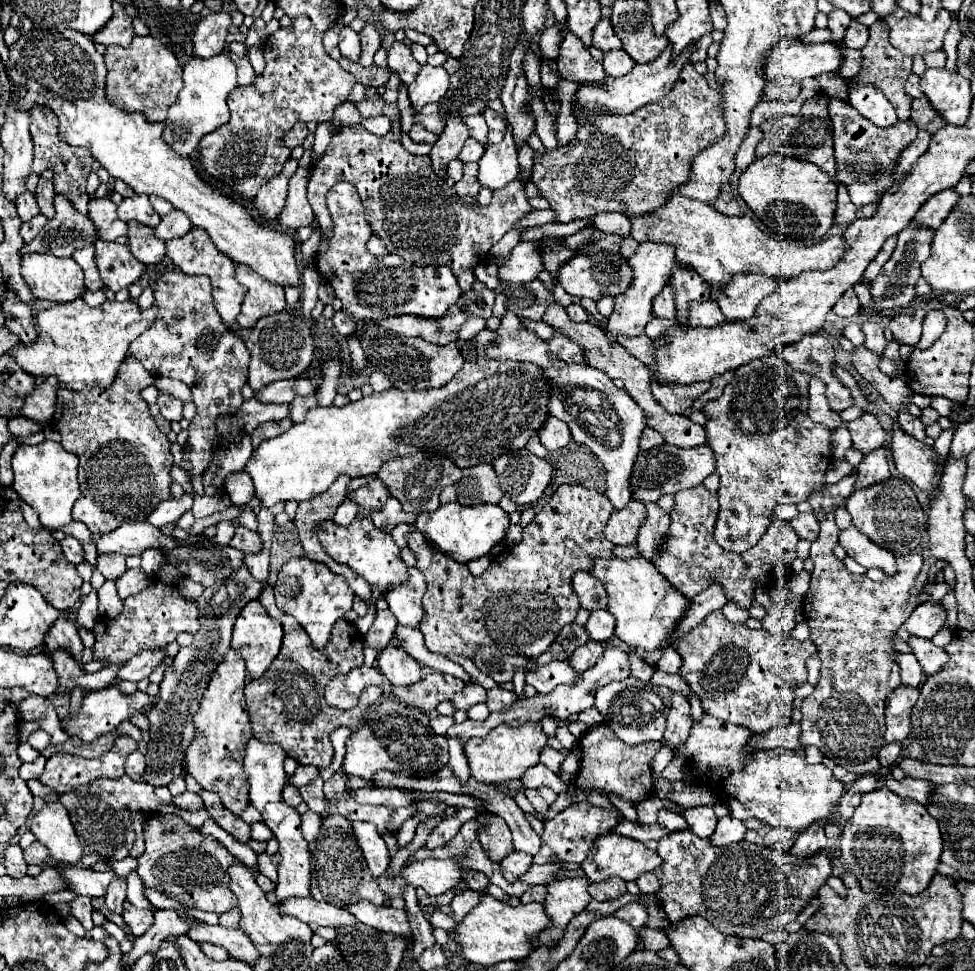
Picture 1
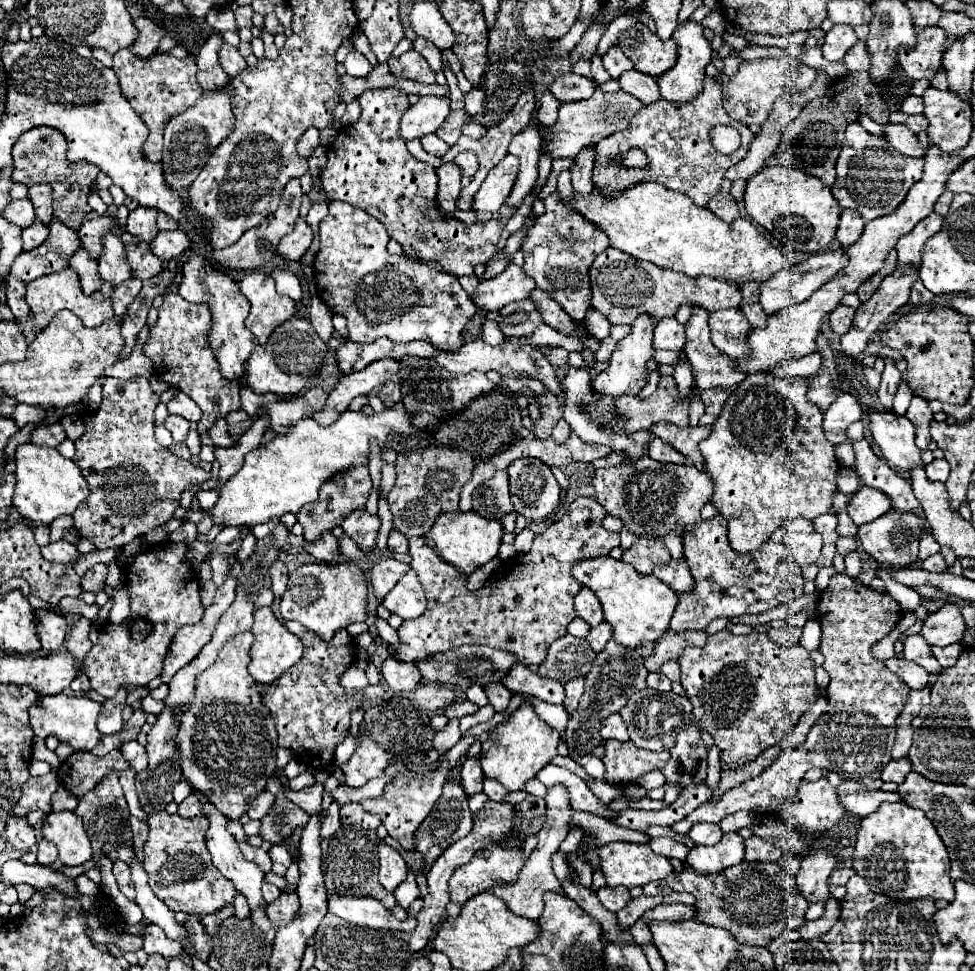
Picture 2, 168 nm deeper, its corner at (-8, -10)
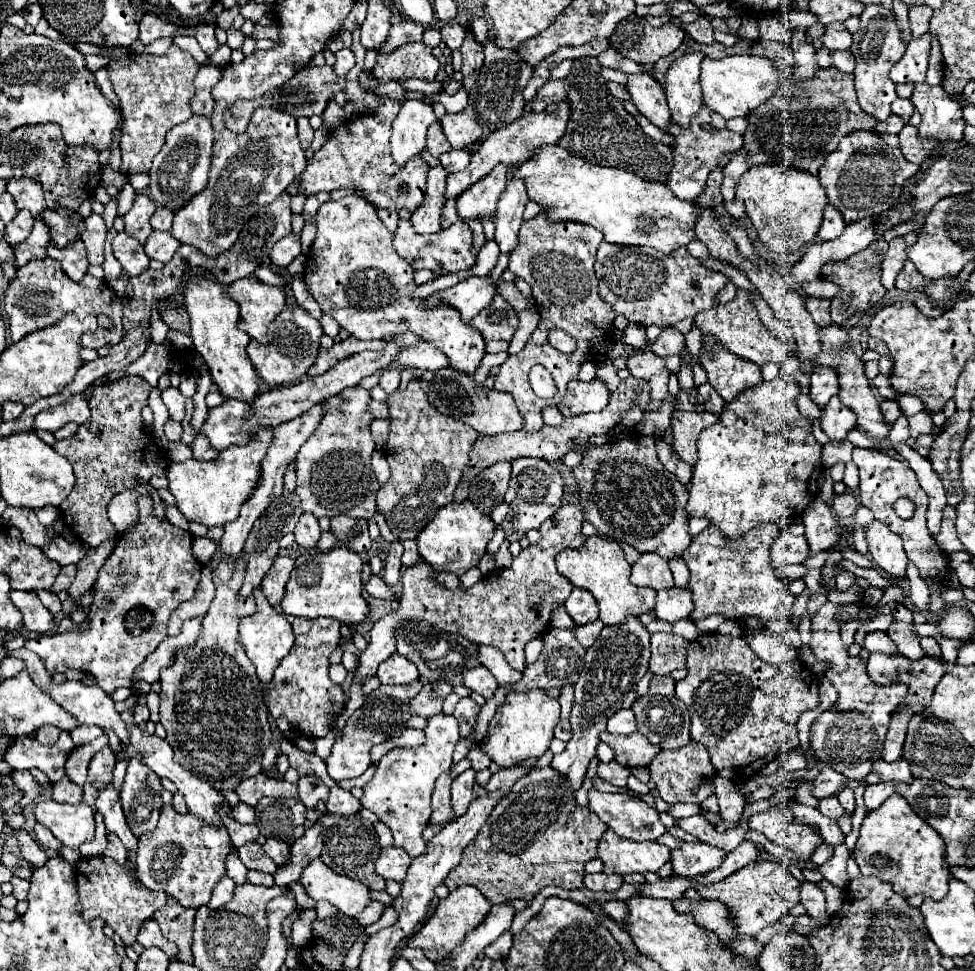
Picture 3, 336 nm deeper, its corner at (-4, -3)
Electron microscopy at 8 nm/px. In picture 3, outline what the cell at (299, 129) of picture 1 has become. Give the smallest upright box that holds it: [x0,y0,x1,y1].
[298,117,314,149]

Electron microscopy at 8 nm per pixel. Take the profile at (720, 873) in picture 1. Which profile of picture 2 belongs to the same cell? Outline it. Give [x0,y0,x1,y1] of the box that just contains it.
[666,862,810,946]

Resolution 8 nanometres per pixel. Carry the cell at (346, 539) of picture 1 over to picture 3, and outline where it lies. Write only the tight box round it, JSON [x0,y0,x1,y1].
[294,513,322,547]

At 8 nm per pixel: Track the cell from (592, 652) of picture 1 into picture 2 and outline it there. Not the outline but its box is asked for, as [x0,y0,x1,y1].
[564,676,584,710]

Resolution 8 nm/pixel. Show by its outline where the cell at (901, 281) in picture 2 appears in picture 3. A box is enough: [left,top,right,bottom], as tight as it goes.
[810,367,838,409]

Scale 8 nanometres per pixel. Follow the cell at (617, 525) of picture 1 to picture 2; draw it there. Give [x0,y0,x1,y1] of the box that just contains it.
[622,536,670,574]

